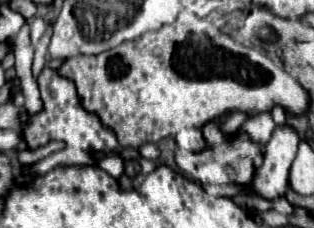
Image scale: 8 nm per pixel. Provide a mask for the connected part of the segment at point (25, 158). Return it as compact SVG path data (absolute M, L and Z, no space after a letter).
M54 141L49 142L45 146L39 147L36 150L21 150L18 152L18 160L21 165L31 165L45 157L49 156L53 152L62 148L62 145Z

